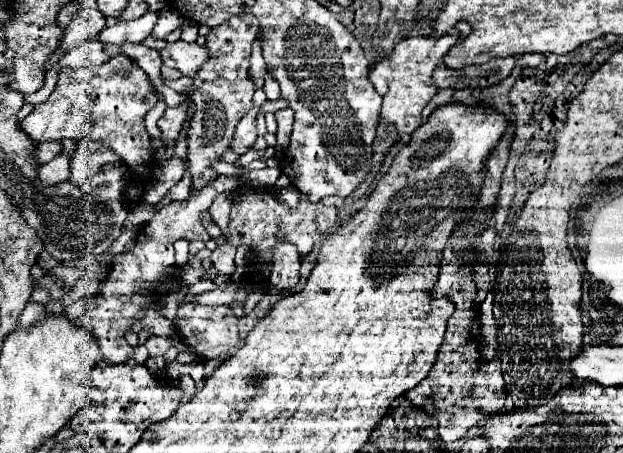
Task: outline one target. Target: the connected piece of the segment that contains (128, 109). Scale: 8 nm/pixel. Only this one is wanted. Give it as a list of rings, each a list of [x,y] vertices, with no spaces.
[[[117,55],[95,69],[63,69],[51,97],[35,105],[33,113],[21,121],[21,129],[37,143],[61,141],[67,137],[75,141],[83,137],[99,139],[105,147],[111,147],[137,177],[147,177],[149,135],[145,131],[145,115],[155,103],[157,95],[151,91],[145,71],[129,57]]]

